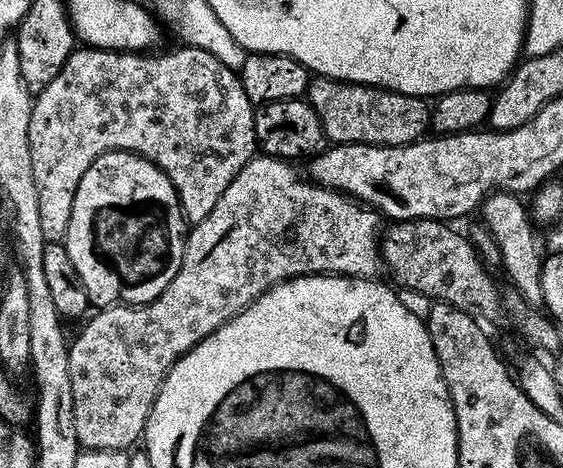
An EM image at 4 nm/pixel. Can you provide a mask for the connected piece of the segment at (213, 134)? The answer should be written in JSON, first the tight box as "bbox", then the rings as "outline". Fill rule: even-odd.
{"bbox":[30,47,258,242],"outline":[[[77,47],[73,49],[70,59],[66,59],[66,63],[62,63],[62,71],[58,71],[57,77],[41,93],[35,94],[30,115],[30,163],[34,167],[34,187],[38,189],[38,216],[42,222],[42,235],[45,242],[63,242],[68,233],[70,211],[74,207],[74,191],[78,191],[78,183],[82,179],[82,175],[86,175],[86,171],[90,171],[90,163],[94,163],[94,159],[98,159],[111,149],[125,149],[131,153],[137,153],[150,159],[150,163],[159,167],[168,176],[170,183],[174,183],[180,206],[184,212],[184,220],[192,225],[202,223],[202,219],[206,219],[206,215],[210,215],[210,211],[214,211],[214,203],[218,203],[218,199],[222,199],[222,191],[226,191],[226,187],[230,187],[230,183],[234,183],[234,175],[238,175],[238,171],[242,171],[242,167],[246,167],[246,163],[251,157],[257,156],[258,146],[254,131],[256,109],[246,95],[246,91],[242,91],[239,72],[226,67],[226,63],[218,63],[218,59],[214,59],[214,55],[210,55],[210,51],[180,47],[176,57],[163,57],[162,54],[156,52]]]}

